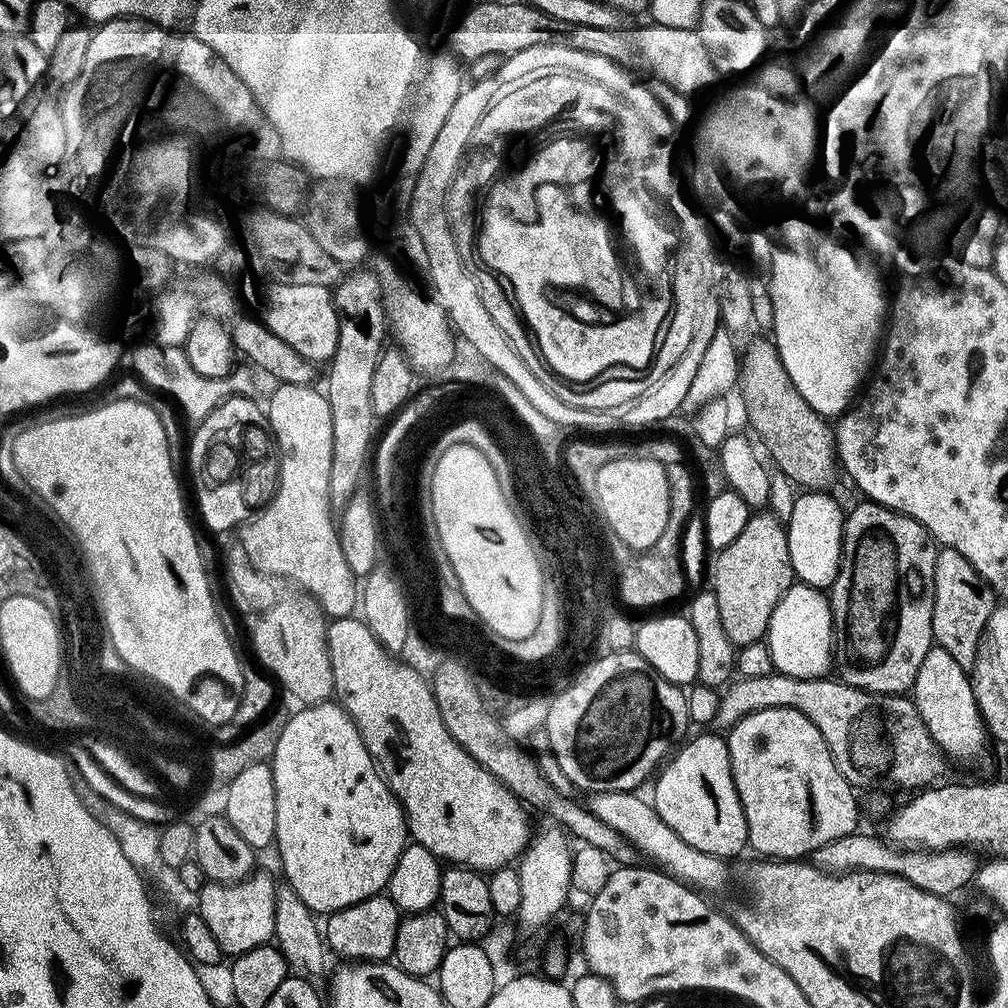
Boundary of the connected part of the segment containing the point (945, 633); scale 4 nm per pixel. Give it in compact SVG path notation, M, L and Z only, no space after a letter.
M955 554L937 555L934 566L934 586L936 601L932 615L933 641L950 654L954 654L954 662L958 662L958 666L966 670L971 669L981 651L982 641L986 636L986 625L996 608L998 597L992 591L992 585L987 584L976 573L972 563Z

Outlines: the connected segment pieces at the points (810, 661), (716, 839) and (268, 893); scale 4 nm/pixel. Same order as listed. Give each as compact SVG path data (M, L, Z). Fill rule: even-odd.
M793 583L786 594L782 594L778 606L774 606L766 643L775 671L794 678L828 676L828 667L834 664L834 633L827 595L808 584Z
M723 735L696 736L674 756L655 777L654 807L662 822L666 822L678 838L711 856L729 858L745 851L748 843L746 814L734 786L727 739Z
M259 872L244 877L237 884L205 883L204 889L198 894L200 917L204 919L206 926L210 926L214 938L218 938L225 957L235 958L246 954L254 947L269 943L276 935L274 906L278 884L266 873Z

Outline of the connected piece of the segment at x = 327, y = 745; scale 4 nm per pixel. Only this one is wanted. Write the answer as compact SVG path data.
M339 703L313 704L299 710L293 711L286 722L270 761L276 799L274 848L280 851L287 887L293 888L313 913L331 914L387 889L388 879L410 840L408 822L400 801L388 789L388 783L366 750L356 723Z

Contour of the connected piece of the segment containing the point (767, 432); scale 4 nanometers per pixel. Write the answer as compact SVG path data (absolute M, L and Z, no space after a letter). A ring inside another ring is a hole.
M749 339L743 345L744 358L739 359L740 400L744 403L744 412L748 415L748 424L764 439L768 452L777 469L791 480L797 489L810 492L822 492L831 489L838 472L838 457L836 454L836 434L833 425L825 417L819 416L813 408L798 394L798 386L790 382L790 374L786 374L786 366L782 366L782 358L778 354L775 343L771 339Z

